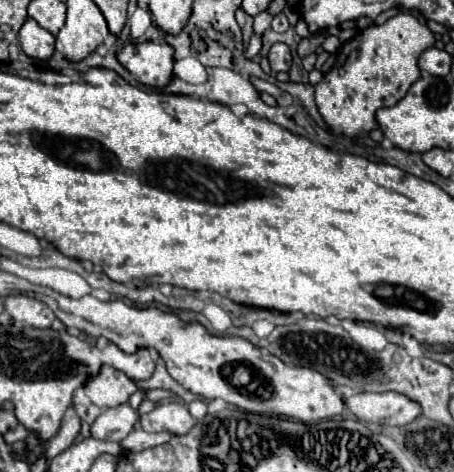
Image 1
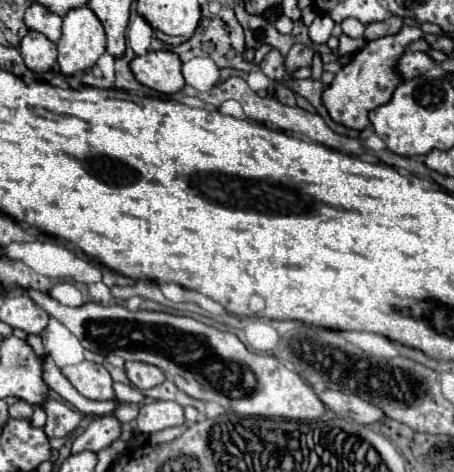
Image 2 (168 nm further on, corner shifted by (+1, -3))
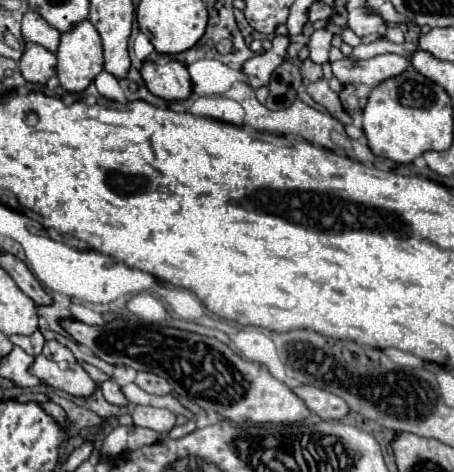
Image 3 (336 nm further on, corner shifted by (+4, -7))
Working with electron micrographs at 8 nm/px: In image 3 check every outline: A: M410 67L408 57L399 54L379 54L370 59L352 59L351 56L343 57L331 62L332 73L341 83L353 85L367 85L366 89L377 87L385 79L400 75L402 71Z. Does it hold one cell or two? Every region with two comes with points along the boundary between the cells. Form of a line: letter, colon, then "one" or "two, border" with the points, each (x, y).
A: one

